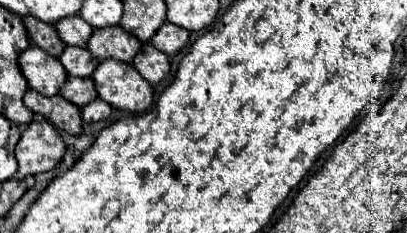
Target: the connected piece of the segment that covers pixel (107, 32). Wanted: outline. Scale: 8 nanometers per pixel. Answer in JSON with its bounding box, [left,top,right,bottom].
[88,25,142,63]

